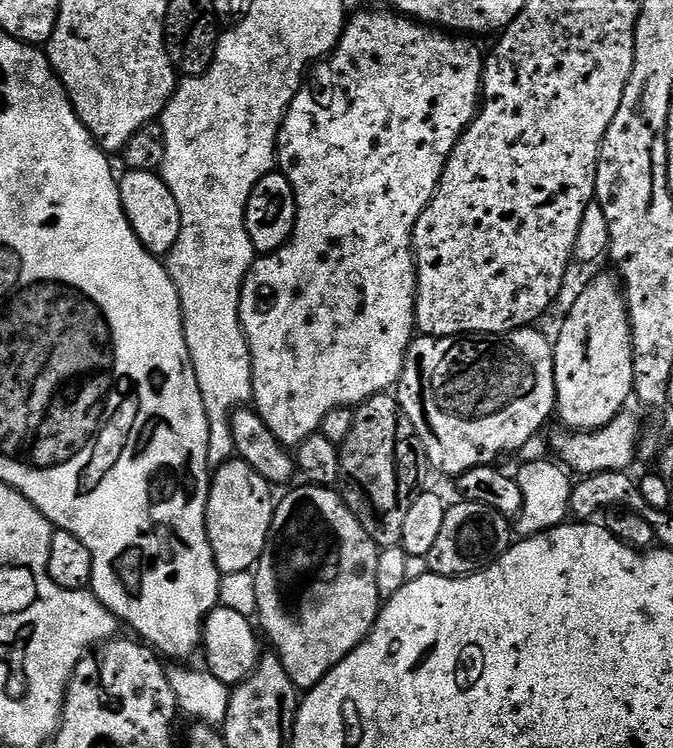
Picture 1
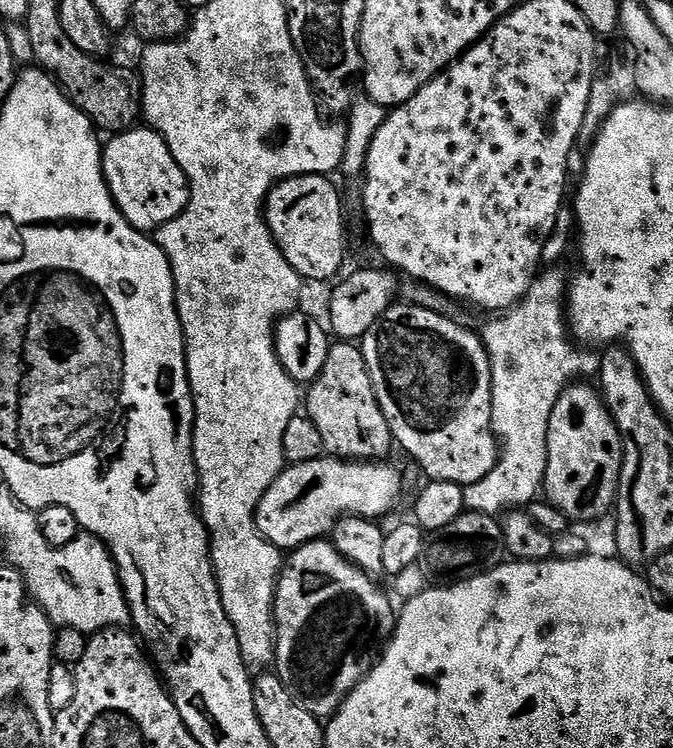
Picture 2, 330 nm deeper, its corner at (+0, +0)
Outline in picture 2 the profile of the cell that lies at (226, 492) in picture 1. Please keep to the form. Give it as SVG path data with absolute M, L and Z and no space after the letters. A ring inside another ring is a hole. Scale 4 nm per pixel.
M321 458L314 462L302 462L301 464L288 464L284 469L284 473L279 476L270 486L270 490L266 490L266 494L262 494L262 502L258 502L258 510L256 511L256 525L264 539L268 540L273 548L281 550L291 550L293 548L301 548L306 542L311 540L319 540L327 537L332 529L336 527L336 521L344 516L361 516L363 520L376 520L384 516L396 504L396 499L400 496L400 472L394 465L389 462L361 462L359 460L337 460L335 458Z

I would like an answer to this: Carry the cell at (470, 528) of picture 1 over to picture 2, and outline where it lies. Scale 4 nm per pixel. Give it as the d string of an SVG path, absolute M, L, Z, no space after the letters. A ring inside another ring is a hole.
M466 510L461 516L454 518L450 526L442 526L442 530L433 532L427 537L419 565L437 585L447 586L460 580L483 576L490 569L505 563L505 560L506 549L500 520L486 512Z

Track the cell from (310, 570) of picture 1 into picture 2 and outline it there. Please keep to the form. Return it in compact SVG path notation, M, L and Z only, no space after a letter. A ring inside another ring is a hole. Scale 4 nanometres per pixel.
M321 538L293 548L283 561L280 578L276 582L276 601L272 614L276 621L276 659L274 671L290 690L296 703L317 718L331 718L342 702L360 685L369 667L368 647L379 628L391 629L394 624L389 593L376 585L377 581L358 566L350 563L331 542Z

